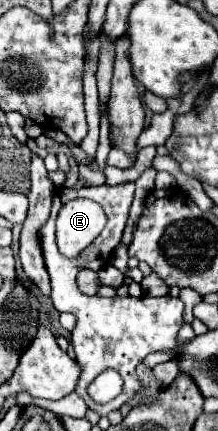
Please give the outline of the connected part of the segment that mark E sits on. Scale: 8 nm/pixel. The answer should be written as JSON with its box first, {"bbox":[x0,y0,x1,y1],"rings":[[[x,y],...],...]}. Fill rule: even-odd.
{"bbox":[56,198,107,259],"rings":[[[79,198],[61,207],[56,221],[56,239],[60,253],[77,259],[103,230],[107,217],[102,207]]]}

